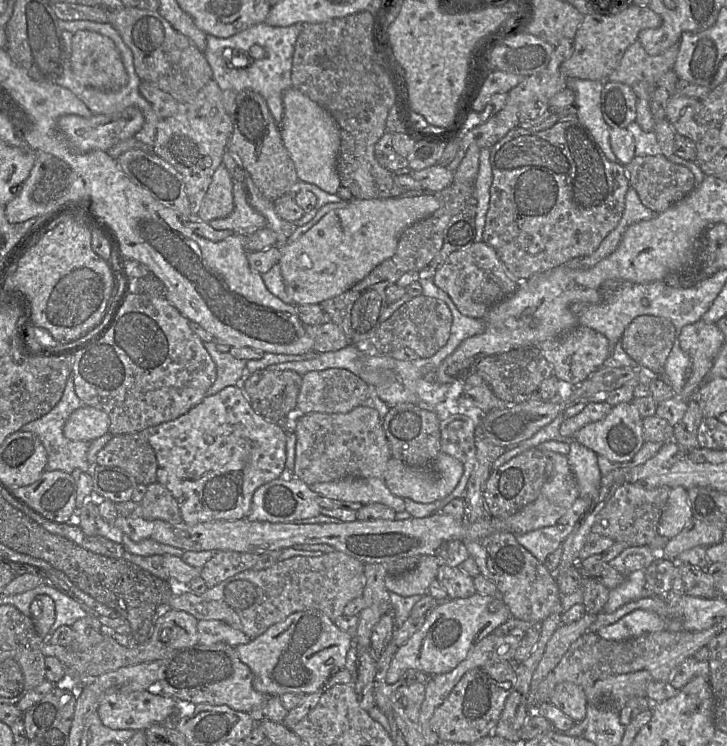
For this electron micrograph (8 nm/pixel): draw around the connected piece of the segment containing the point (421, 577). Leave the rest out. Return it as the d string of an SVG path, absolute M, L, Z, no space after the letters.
M421 555L417 566L399 575L390 575L385 579L389 592L403 597L428 594L431 582L436 579L441 561L436 556Z

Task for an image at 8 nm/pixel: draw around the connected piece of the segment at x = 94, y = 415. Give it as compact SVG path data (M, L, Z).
M83 406L75 410L64 425L64 436L72 441L92 442L109 430L109 416L94 407Z

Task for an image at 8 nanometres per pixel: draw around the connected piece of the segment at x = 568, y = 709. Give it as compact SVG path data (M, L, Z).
M561 682L550 695L549 703L556 706L574 723L581 722L586 717L587 698L583 689L571 682Z

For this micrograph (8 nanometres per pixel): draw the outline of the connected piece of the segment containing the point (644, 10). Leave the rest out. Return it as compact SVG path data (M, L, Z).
M630 5L613 15L584 15L573 39L573 52L562 63L562 73L568 79L607 81L608 76L619 65L625 51L638 39L639 32L643 29L659 28L662 23L661 16L649 6Z

